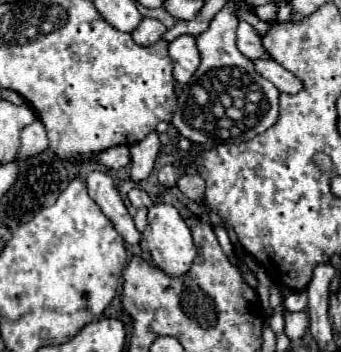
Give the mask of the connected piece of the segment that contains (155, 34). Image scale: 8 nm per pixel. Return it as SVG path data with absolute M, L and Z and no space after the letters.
M143 19L141 25L131 35L133 35L133 41L137 45L153 45L153 43L157 43L163 37L165 31L167 31L167 27L161 21L157 21L157 19Z

